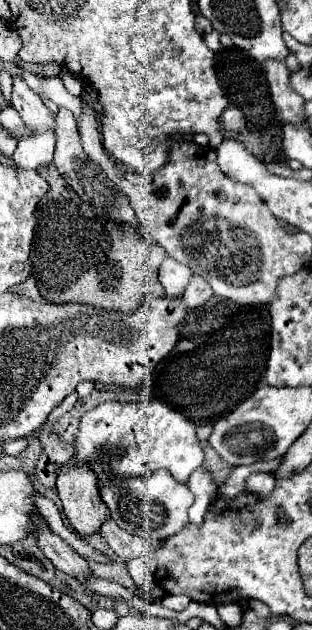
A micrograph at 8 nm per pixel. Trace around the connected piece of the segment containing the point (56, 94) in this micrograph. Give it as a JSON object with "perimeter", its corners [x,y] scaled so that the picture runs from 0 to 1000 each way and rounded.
{"perimeter":[[[87,117],[87,121],[80,121],[80,130],[87,130],[119,149],[163,156],[163,159],[170,159],[176,165],[189,165],[189,168],[221,171],[221,175],[240,181],[240,187],[253,184],[253,178],[260,178],[260,156],[240,156],[240,152],[228,152],[228,149],[208,143],[196,121],[170,121],[170,124],[157,124],[157,127],[138,130],[138,127],[125,127],[112,117]]]}

